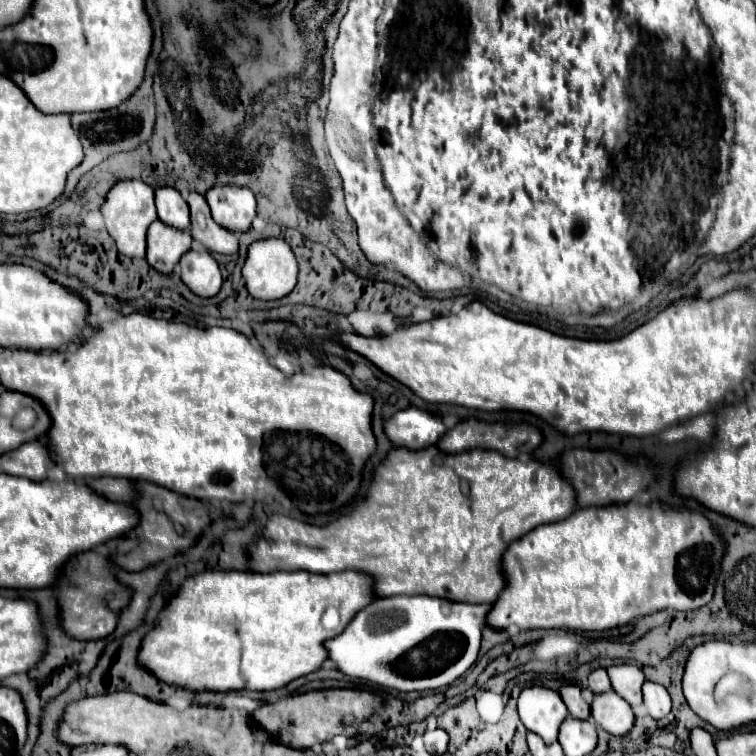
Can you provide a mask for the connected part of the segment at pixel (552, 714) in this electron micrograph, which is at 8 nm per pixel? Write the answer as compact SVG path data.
M534 685L520 693L518 715L528 731L540 735L544 743L554 743L560 725L570 713L558 691Z

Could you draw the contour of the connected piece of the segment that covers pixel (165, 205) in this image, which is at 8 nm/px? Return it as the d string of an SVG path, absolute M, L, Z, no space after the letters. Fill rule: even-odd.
M158 187L154 191L156 199L156 211L158 219L164 221L170 227L176 229L188 229L190 225L190 213L188 213L188 203L180 197L180 193L172 187Z

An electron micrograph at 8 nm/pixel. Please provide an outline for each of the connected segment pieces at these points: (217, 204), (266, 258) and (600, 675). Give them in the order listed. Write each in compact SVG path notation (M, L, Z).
M236 185L214 187L206 193L206 201L210 205L212 217L224 229L234 233L250 229L252 219L256 215L256 199L250 189Z
M270 237L270 239L258 239L250 243L248 247L248 257L242 267L242 275L246 279L246 287L254 299L270 301L270 299L280 299L288 295L298 281L298 261L296 255L290 247L290 243L282 237Z
M596 669L596 671L590 673L590 677L588 677L588 689L590 689L594 695L612 691L612 683L610 683L610 677L608 677L606 669Z

